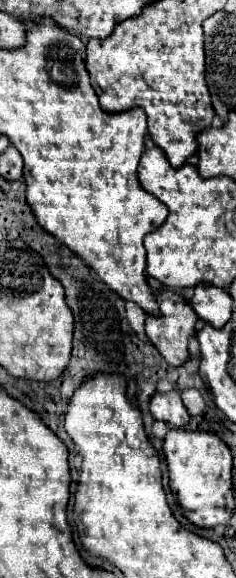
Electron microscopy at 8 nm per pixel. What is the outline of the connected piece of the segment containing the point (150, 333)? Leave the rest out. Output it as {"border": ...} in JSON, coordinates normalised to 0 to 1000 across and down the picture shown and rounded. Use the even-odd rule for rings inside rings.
{"border":[[[682,498],[657,516],[665,516],[665,526],[682,533],[682,547],[623,543],[623,550],[614,550],[614,578],[648,592],[648,599],[691,612],[708,630],[758,633],[758,630],[775,630],[801,619],[792,588],[818,578],[818,567],[826,567],[826,557],[835,557],[835,543],[809,533],[809,526],[758,505],[725,502],[725,498]]]}

